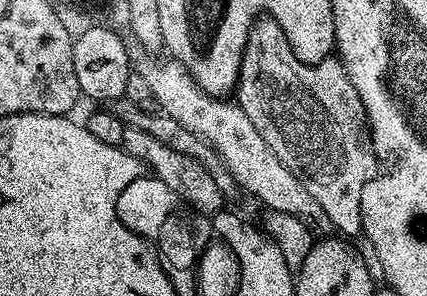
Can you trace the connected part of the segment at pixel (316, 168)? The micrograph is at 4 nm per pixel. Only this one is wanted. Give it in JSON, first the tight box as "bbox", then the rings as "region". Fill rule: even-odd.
{"bbox":[233,16,377,236],"region":[[[270,16],[260,17],[255,25],[247,31],[247,43],[243,49],[243,59],[239,65],[239,81],[233,94],[237,99],[237,105],[243,109],[245,116],[249,116],[253,128],[257,128],[257,132],[261,132],[261,140],[265,140],[265,144],[269,144],[269,148],[273,148],[273,156],[277,156],[277,160],[281,160],[281,164],[285,164],[285,168],[289,168],[289,172],[293,172],[293,176],[297,176],[297,180],[301,180],[301,184],[305,184],[305,192],[309,192],[309,196],[313,196],[313,200],[317,200],[317,204],[321,204],[324,219],[328,223],[332,222],[340,230],[336,230],[340,235],[351,236],[347,234],[355,233],[358,235],[363,228],[361,192],[369,179],[375,177],[377,163],[375,161],[375,149],[371,143],[371,125],[367,122],[365,104],[361,104],[361,96],[357,96],[357,88],[353,88],[353,80],[349,80],[349,76],[338,57],[332,56],[317,64],[301,61],[293,52],[285,32],[275,23],[274,18]]]}

